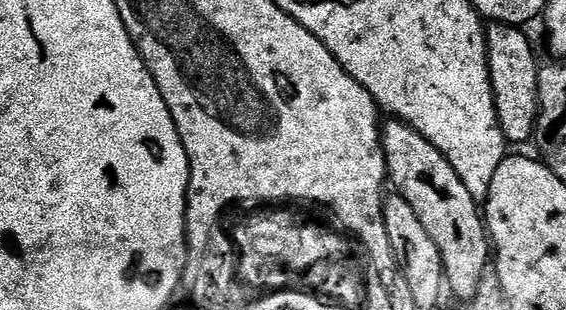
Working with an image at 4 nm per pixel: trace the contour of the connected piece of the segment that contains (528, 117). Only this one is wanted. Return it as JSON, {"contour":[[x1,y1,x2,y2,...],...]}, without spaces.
{"contour":[[490,22,486,26,486,55,490,83,498,113,498,123,507,143,530,142,538,123,538,72,540,61,525,29,506,22]]}

